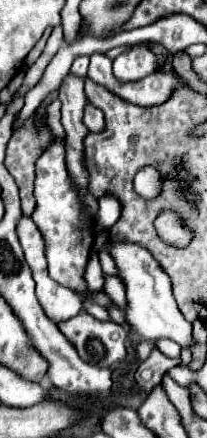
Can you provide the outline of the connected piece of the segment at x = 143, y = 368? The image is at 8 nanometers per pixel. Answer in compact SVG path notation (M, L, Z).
M154 347L152 353L148 355L148 359L144 359L144 361L138 365L138 369L136 369L136 381L138 381L138 385L140 385L144 391L148 391L150 387L158 385L158 383L160 383L160 377L162 377L168 369L176 367L178 363L180 363L180 359L170 359L170 357L166 357L158 347Z

